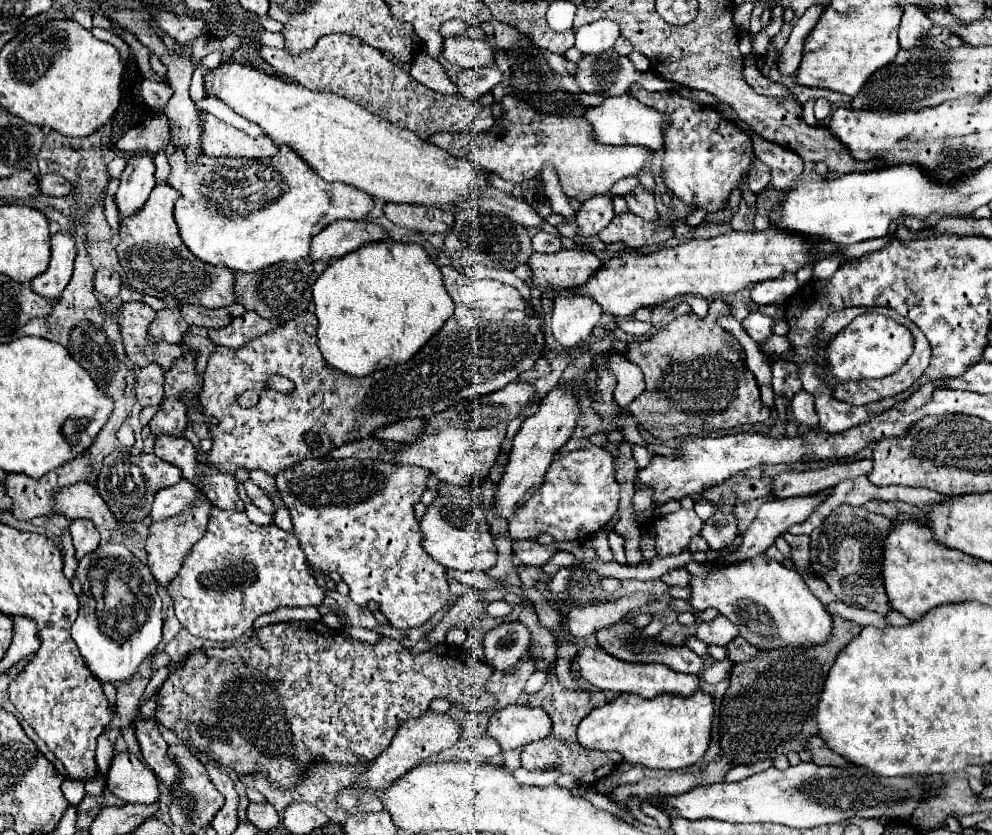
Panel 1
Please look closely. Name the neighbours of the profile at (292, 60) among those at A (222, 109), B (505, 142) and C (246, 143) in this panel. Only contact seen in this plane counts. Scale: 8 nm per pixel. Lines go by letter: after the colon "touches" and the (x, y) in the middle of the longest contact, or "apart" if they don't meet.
A: apart
B: touches (461, 132)
C: apart

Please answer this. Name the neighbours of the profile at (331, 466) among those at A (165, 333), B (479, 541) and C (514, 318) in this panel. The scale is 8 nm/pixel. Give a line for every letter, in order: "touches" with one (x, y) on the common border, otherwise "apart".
A: apart
B: touches (426, 550)
C: touches (299, 462)

